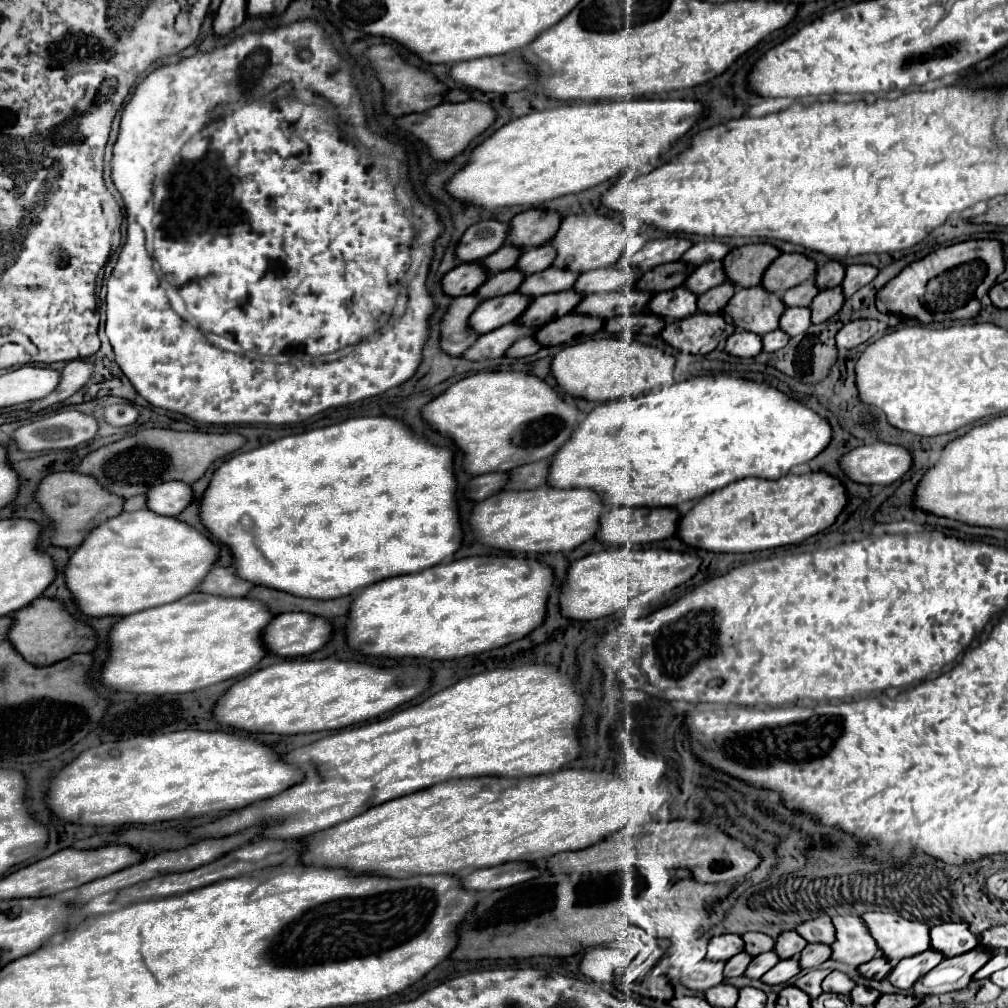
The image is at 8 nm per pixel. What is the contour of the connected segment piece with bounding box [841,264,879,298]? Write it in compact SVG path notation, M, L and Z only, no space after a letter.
M853 264L853 266L847 266L847 274L845 274L845 280L841 284L843 292L845 292L845 298L853 296L859 288L869 284L877 274L879 274L879 268L871 266L871 264Z

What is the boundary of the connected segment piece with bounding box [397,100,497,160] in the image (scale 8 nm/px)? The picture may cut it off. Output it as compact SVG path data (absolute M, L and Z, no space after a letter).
M467 100L467 102L459 102L459 104L451 104L445 102L439 108L431 108L423 114L409 114L397 120L397 124L409 132L413 132L417 138L421 138L433 158L437 160L451 160L457 154L461 154L479 134L483 134L497 118L497 112L493 110L491 104L479 102L479 100Z

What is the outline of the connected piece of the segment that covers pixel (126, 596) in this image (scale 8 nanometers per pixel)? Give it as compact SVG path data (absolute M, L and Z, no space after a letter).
M145 508L97 526L71 556L65 578L87 616L129 616L191 594L211 572L217 556L219 546L203 532Z

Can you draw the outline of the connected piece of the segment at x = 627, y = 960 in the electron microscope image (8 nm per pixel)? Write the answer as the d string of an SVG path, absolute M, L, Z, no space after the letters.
M593 948L583 956L581 974L593 982L615 982L633 966L633 958L619 948Z

